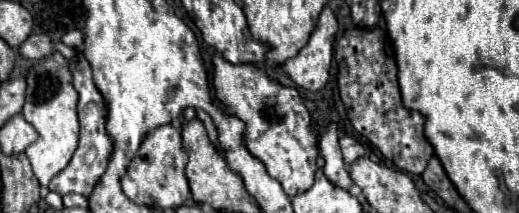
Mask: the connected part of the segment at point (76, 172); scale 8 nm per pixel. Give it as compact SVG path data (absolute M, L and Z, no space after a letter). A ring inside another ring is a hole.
M77 53L71 61L69 61L69 69L73 75L73 85L79 93L79 125L81 125L81 135L79 135L79 147L73 155L73 159L69 161L69 165L51 179L49 189L59 193L59 195L67 195L67 193L79 193L83 197L89 197L93 193L93 187L97 185L99 177L105 173L111 153L113 153L113 141L107 133L107 103L105 97L99 93L99 89L93 83L93 75L91 75L91 65L85 59L83 53Z

